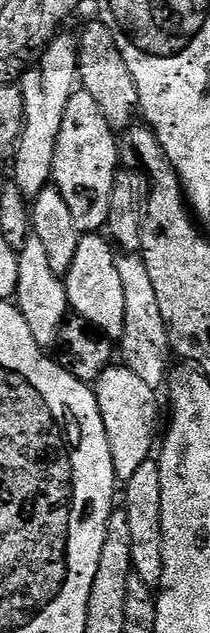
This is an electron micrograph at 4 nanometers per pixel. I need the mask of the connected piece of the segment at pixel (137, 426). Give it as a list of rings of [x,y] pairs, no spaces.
[[[112,364],[98,377],[94,386],[97,406],[108,433],[109,450],[112,452],[114,476],[127,483],[142,462],[151,457],[158,424],[158,400],[155,387],[146,384],[140,376],[122,364]]]

